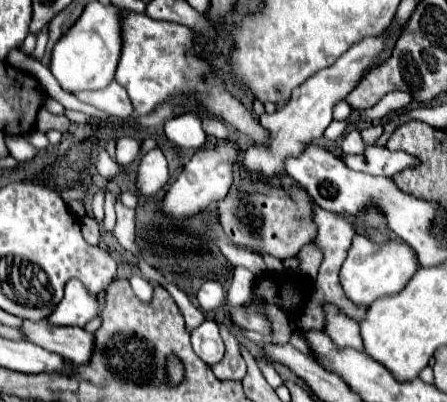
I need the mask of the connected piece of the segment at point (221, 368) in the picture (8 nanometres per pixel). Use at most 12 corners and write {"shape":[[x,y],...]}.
{"shape":[[224,323],[218,327],[226,355],[212,371],[220,381],[242,381],[246,363]]}

